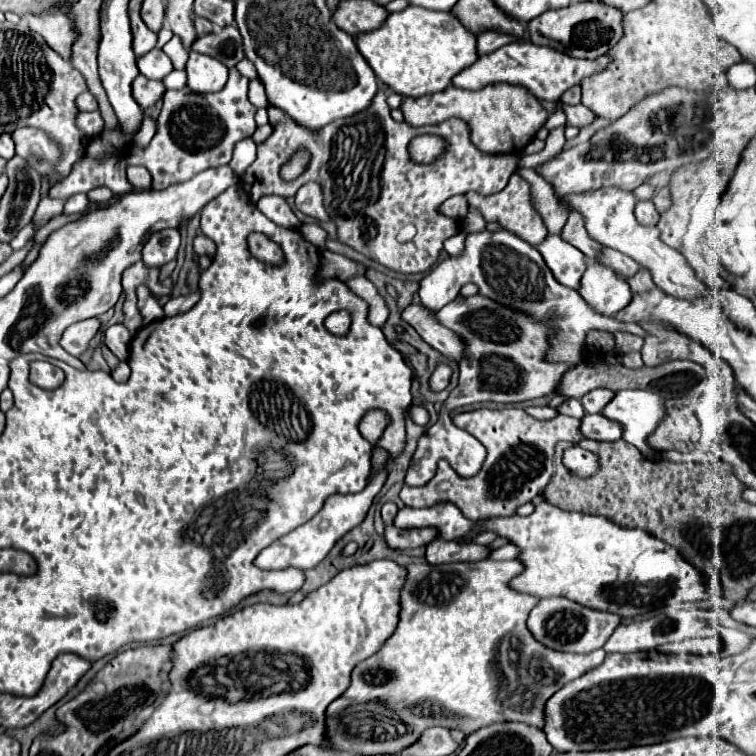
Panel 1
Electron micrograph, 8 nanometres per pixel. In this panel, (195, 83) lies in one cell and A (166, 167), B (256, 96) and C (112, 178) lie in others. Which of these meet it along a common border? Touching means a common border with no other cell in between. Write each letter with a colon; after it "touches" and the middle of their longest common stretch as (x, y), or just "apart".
A: touches (210, 92)
B: apart
C: apart

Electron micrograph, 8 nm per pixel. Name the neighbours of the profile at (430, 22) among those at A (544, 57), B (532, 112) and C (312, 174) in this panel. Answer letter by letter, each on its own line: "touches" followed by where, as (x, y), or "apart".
A: touches (463, 69)
B: touches (427, 93)
C: touches (386, 85)

